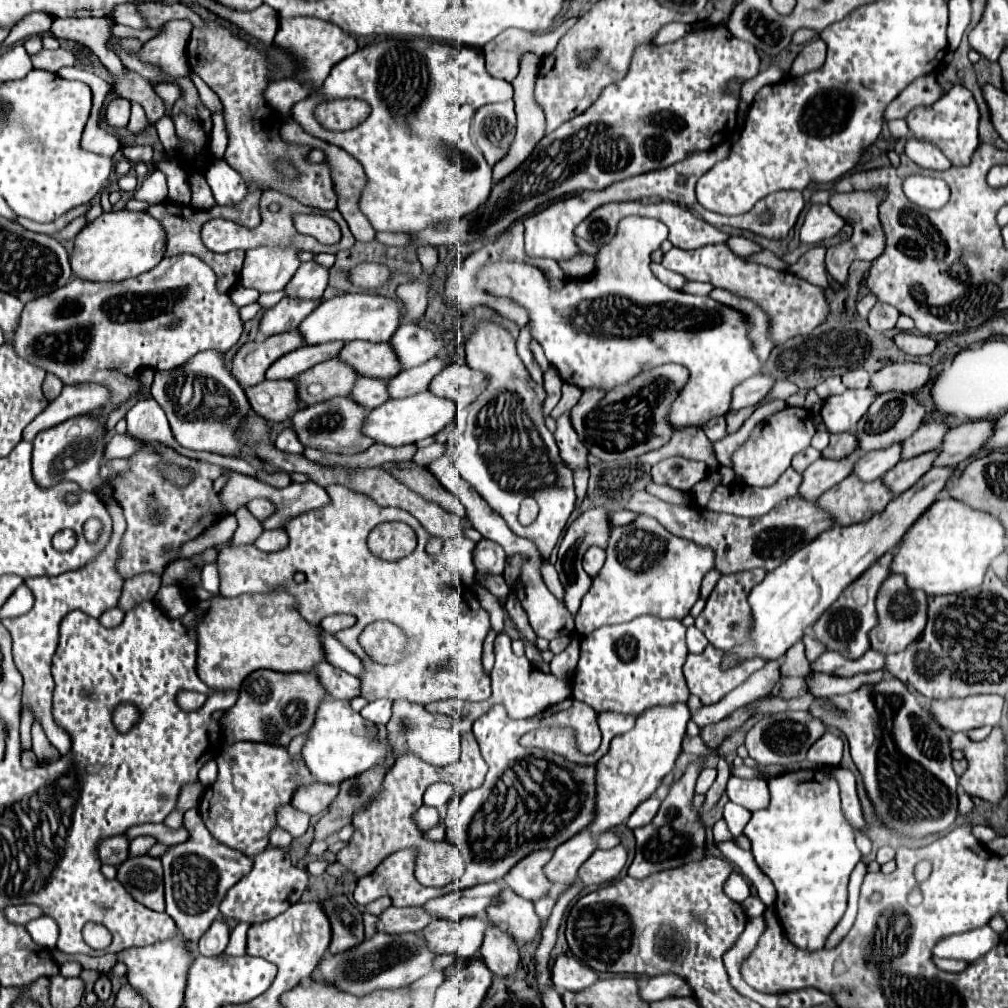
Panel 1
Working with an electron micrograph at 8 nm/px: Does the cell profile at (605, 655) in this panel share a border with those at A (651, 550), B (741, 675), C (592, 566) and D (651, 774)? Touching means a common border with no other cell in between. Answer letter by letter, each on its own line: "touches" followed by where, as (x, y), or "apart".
A: touches (632, 619)
B: touches (684, 675)
C: apart
D: touches (661, 704)

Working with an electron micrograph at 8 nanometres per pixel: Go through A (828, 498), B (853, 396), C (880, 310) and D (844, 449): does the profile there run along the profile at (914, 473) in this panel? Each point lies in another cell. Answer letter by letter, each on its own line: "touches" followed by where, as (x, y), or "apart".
A: touches (889, 486)
B: apart
C: apart
D: apart

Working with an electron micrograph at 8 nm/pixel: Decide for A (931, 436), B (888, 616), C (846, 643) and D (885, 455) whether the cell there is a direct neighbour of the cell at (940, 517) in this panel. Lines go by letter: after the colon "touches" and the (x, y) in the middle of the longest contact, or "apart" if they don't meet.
A: apart
B: touches (905, 579)
C: touches (891, 562)
D: apart

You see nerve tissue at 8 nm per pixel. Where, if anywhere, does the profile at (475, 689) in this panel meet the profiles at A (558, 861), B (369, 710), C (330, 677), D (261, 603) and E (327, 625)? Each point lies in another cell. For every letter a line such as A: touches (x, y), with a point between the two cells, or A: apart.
A: apart
B: touches (382, 697)
C: touches (360, 686)
D: touches (271, 590)
E: touches (342, 613)

